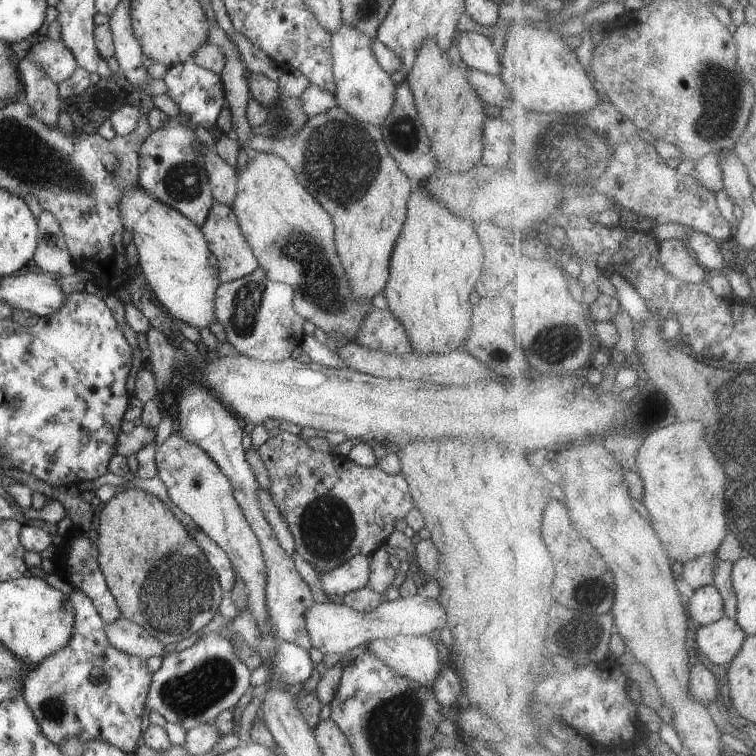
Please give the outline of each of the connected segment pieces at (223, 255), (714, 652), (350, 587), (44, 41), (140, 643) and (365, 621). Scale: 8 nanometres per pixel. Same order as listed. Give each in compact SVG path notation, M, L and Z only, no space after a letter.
M215 202L204 225L200 227L200 231L204 234L206 242L208 242L210 252L214 254L217 260L218 274L221 283L230 283L234 280L239 280L254 272L256 268L259 268L258 262L238 225L234 210L226 206L226 204Z
M734 618L699 626L696 633L699 656L709 664L732 664L748 640L748 632Z
M357 555L334 570L318 574L318 587L328 596L344 597L347 593L367 587L370 577L369 557Z
M41 33L32 39L32 47L27 55L36 64L40 64L46 78L50 78L57 85L70 78L76 72L76 68L79 68L72 52L64 46L62 38L56 41Z
M123 617L106 624L106 636L117 650L144 660L166 654L164 642L147 634L142 626Z
M424 594L400 597L398 600L384 600L376 610L362 613L343 604L315 603L306 612L306 632L310 634L312 647L324 654L344 655L354 648L372 642L388 639L397 635L431 635L432 631L442 629L448 622L448 612L438 600L426 598Z

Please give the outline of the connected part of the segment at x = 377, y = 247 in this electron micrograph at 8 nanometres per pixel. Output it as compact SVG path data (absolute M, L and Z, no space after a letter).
M336 107L332 108L332 110L326 110L326 112L309 117L308 122L306 122L304 126L298 130L298 134L294 134L294 136L288 136L288 138L269 138L268 136L256 136L252 134L252 136L248 138L248 146L256 153L268 152L268 154L274 154L274 156L278 156L278 158L284 160L284 162L294 170L298 182L300 182L310 194L314 194L316 200L322 202L322 208L330 214L330 218L332 218L332 222L334 222L334 226L336 226L336 252L338 252L338 256L340 256L340 262L342 262L342 266L344 266L346 278L348 278L348 282L350 282L350 292L352 292L358 300L362 300L362 302L369 307L370 312L372 299L376 294L380 294L380 292L384 291L384 286L386 286L386 282L388 282L390 256L392 256L394 244L396 244L396 240L398 240L398 236L400 236L400 232L402 231L402 226L406 221L407 203L415 185L415 183L400 170L398 162L390 156L380 128L371 126L370 124L363 124L352 118L352 116L349 116L346 112L343 112L339 107Z

